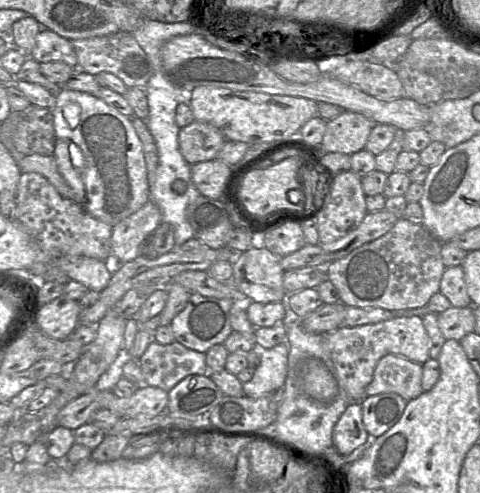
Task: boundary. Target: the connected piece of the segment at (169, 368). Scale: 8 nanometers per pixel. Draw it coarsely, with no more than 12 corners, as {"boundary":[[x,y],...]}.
{"boundary":[[153,340],[138,363],[145,385],[167,392],[208,373],[206,354]]}

